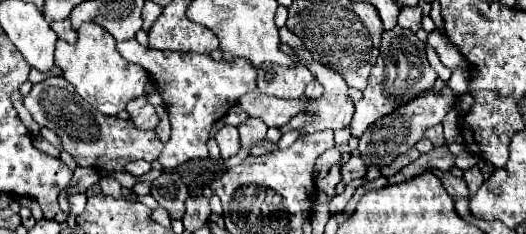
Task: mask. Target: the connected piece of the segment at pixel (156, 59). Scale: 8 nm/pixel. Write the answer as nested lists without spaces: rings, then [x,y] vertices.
[[[137,39],[117,43],[117,51],[129,63],[141,65],[149,71],[159,87],[165,109],[171,121],[171,137],[159,155],[159,163],[165,171],[171,171],[191,159],[207,159],[207,139],[211,125],[225,117],[225,113],[245,95],[255,91],[255,69],[245,59],[215,61],[209,55],[199,53],[175,53],[143,47]]]

